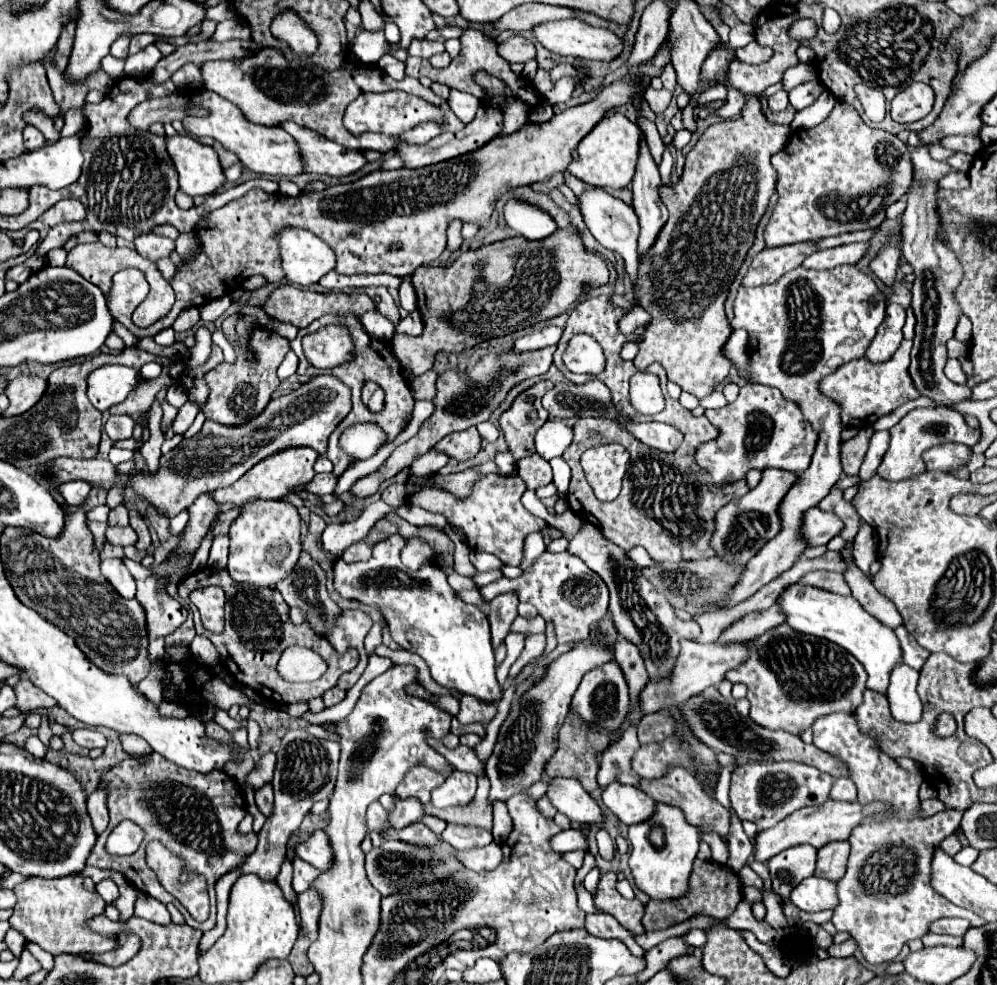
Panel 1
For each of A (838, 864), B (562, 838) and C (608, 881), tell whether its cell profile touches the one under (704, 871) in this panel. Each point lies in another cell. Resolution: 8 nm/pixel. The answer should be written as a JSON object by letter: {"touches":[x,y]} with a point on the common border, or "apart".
{"A":"apart","B":"apart","C":{"touches":[642,918]}}

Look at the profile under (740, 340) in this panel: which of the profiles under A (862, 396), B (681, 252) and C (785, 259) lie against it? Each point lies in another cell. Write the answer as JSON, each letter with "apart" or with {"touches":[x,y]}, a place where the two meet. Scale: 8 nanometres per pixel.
{"A":"apart","B":{"touches":[723,349]},"C":"apart"}

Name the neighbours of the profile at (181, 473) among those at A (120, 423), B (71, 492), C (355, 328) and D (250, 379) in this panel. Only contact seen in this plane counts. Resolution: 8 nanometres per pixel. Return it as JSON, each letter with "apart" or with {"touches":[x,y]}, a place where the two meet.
{"A":"apart","B":{"touches":[73,480]},"C":{"touches":[351,402]},"D":{"touches":[241,423]}}

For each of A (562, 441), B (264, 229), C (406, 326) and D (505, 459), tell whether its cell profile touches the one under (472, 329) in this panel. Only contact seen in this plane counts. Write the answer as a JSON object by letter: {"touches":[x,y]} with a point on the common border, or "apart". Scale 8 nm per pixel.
{"A":"apart","B":{"touches":[418,266]},"C":{"touches":[413,335]},"D":"apart"}

